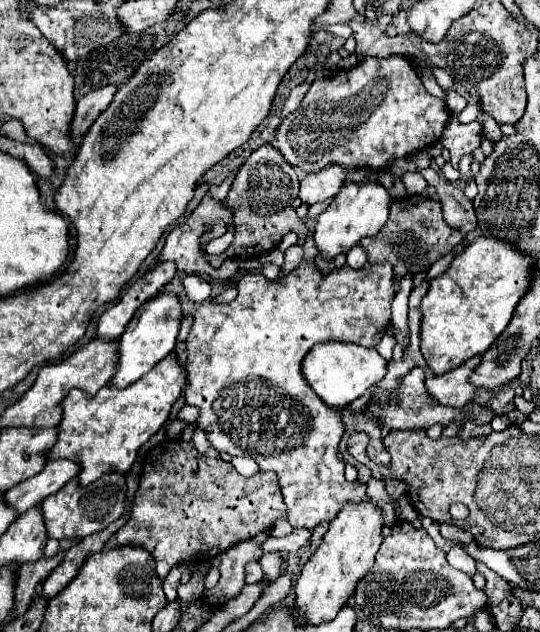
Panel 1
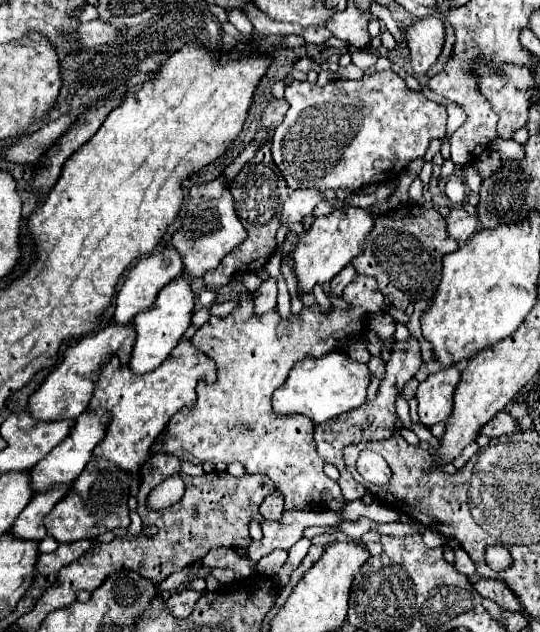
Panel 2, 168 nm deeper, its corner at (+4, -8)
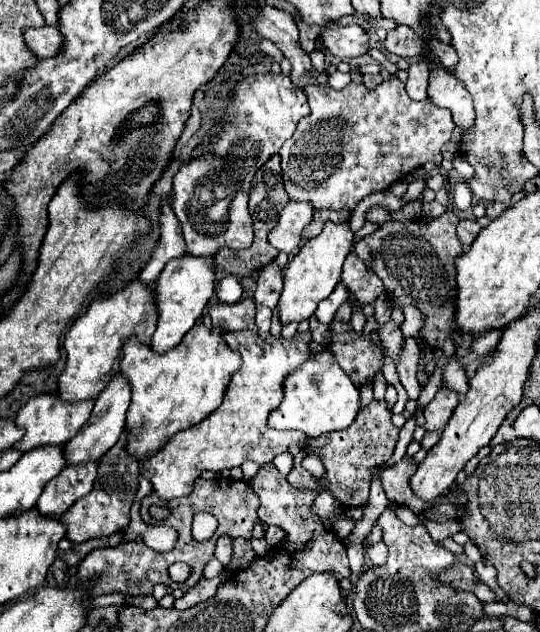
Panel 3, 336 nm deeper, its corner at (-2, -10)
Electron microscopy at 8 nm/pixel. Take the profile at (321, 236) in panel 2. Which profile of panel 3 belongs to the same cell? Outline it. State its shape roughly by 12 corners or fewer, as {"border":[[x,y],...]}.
{"border":[[326,223],[284,271],[282,325],[314,315],[352,251],[346,223]]}

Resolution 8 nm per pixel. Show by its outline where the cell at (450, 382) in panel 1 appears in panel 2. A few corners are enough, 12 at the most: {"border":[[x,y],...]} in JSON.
{"border":[[458,367],[428,375],[416,391],[420,423],[452,413]]}

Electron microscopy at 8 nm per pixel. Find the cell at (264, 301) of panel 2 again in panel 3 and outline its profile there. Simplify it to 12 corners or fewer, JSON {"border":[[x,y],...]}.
{"border":[[256,307],[256,329],[260,337],[270,335],[272,311]]}

